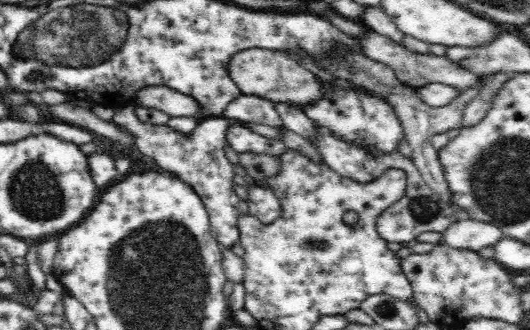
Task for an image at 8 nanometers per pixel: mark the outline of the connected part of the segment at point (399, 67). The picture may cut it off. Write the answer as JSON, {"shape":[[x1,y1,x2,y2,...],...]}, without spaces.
{"shape":[[361,25,361,36,353,36,357,38,357,42,360,43,360,50,365,56,382,62,387,66,390,66,399,83,408,85,409,87,422,87,429,83,445,84,447,86,453,86,457,88,459,92,469,89,469,86,473,86,477,82,477,76,473,71,465,70,461,66,454,63,452,60,445,56,436,56,433,53,418,54,407,50,404,45,397,44,392,38,387,38,378,32,375,32,373,28,369,26]]}

